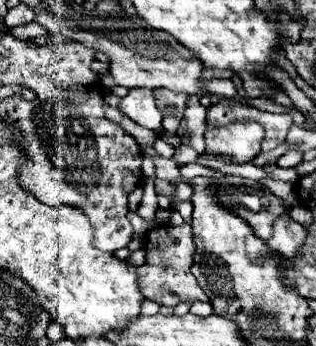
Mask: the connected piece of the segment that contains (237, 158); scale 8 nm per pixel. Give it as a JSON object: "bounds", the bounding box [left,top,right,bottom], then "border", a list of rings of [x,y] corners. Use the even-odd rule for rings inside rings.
{"bounds":[205,121,263,163],"border":[[[235,121],[219,129],[211,129],[209,125],[205,131],[205,143],[211,153],[231,155],[235,163],[247,163],[261,151],[259,145],[263,133],[263,127],[255,121]]]}

